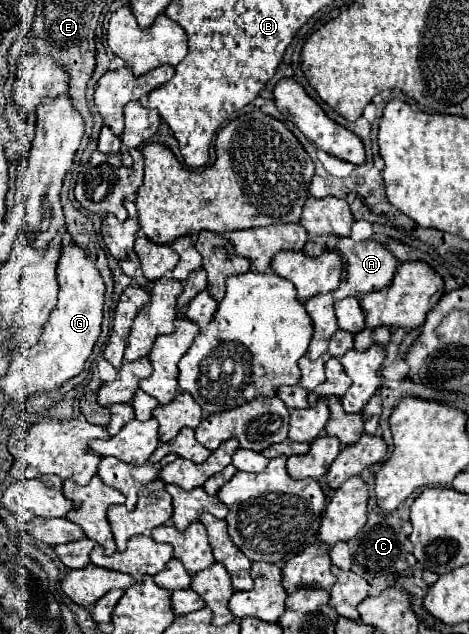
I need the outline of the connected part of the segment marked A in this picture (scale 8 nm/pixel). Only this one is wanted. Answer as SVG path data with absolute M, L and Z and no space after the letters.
M331 235L327 239L327 249L335 249L341 253L345 267L347 267L347 277L343 287L339 287L339 291L335 291L335 299L343 299L347 295L363 295L369 291L379 291L381 287L387 287L393 281L393 275L399 267L399 259L387 249L385 243L375 241L375 239L367 239L367 241L353 241L351 237L337 237Z

